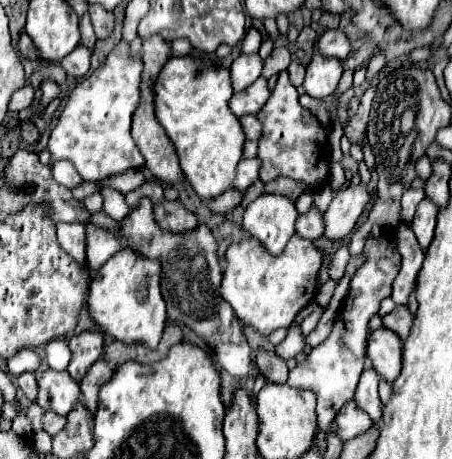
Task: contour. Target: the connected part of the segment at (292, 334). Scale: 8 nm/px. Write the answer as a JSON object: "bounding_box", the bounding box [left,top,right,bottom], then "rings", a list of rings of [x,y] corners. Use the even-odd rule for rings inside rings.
{"bounding_box":[276,325,306,361],"rings":[[[296,325],[296,327],[290,327],[290,329],[288,329],[286,339],[276,347],[276,355],[288,361],[288,359],[296,357],[298,353],[302,353],[304,347],[306,347],[306,345],[304,345],[304,335],[300,333],[300,327]]]}

